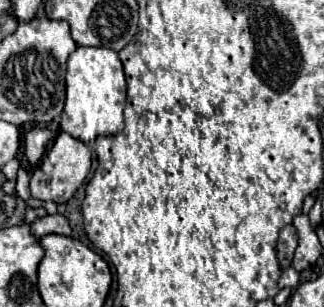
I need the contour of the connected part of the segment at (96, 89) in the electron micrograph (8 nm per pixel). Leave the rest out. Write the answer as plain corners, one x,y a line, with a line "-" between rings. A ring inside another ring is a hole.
85,48
77,50
67,60
65,78
67,100
61,114
61,130
73,138
91,144
99,136
119,134
123,130
123,108
125,108
125,76
119,54
111,48

